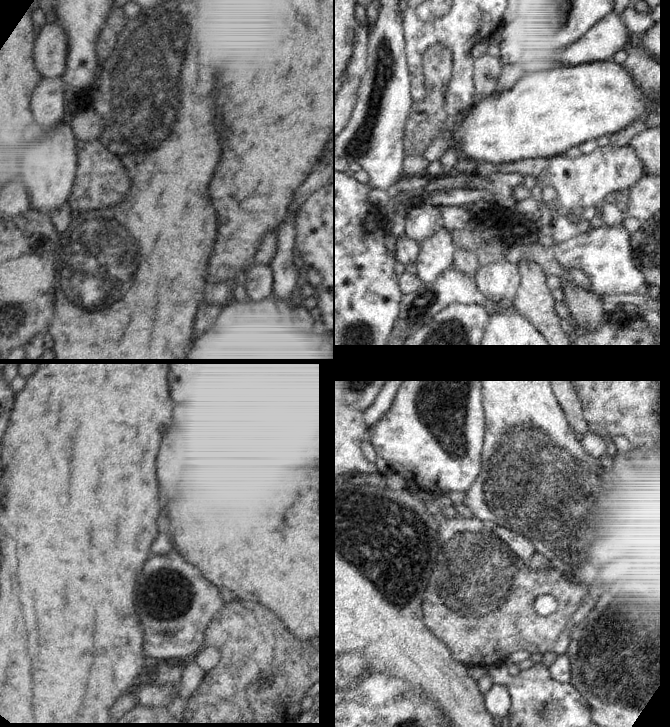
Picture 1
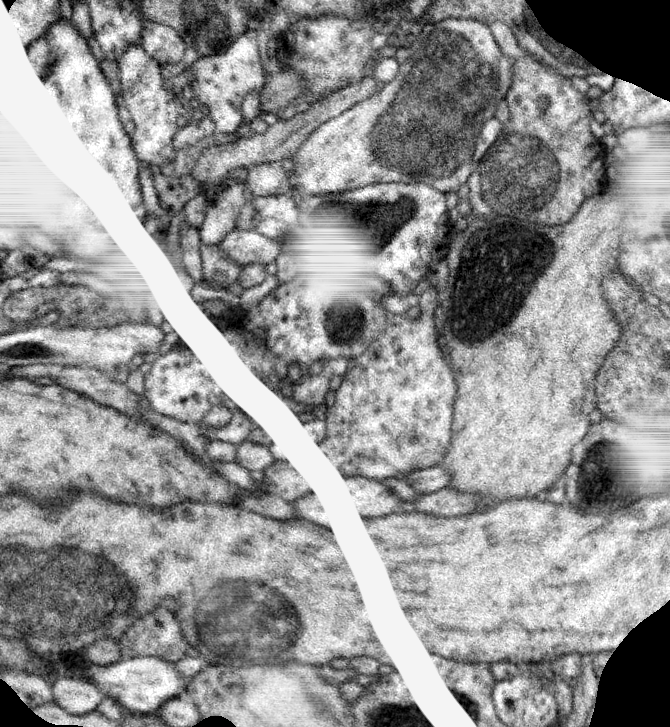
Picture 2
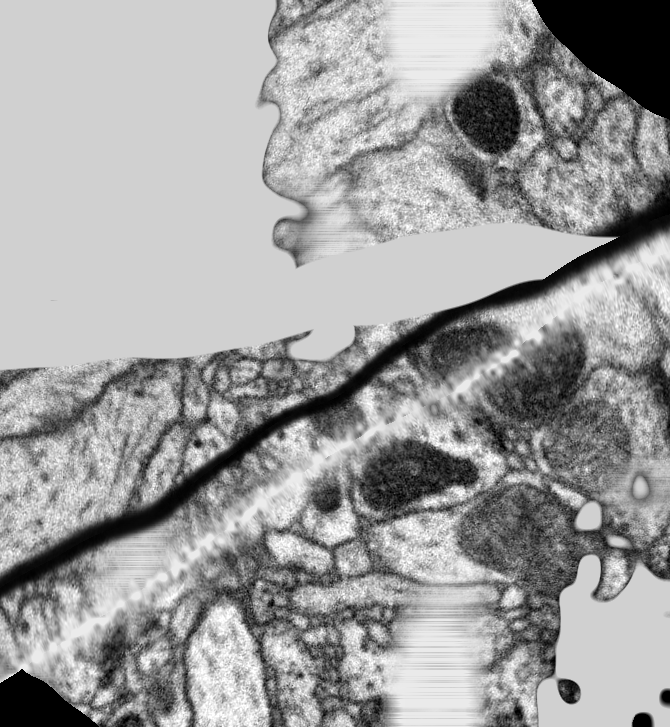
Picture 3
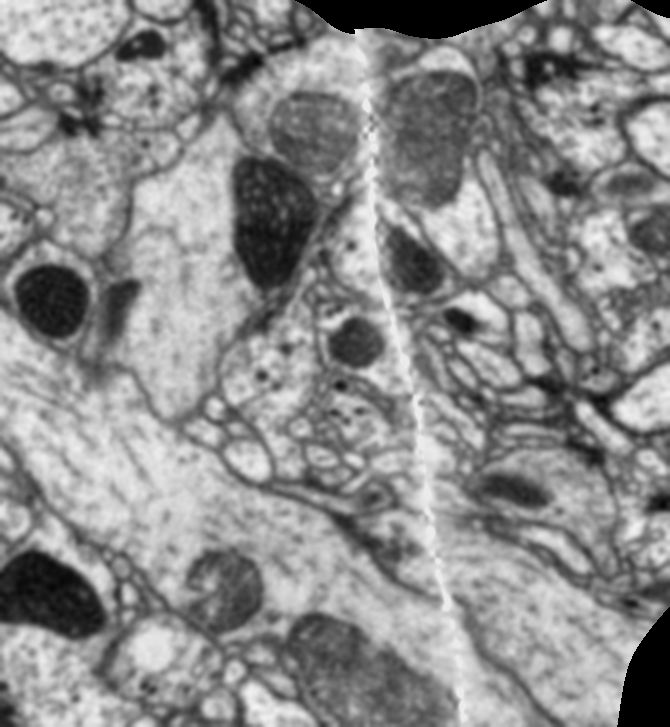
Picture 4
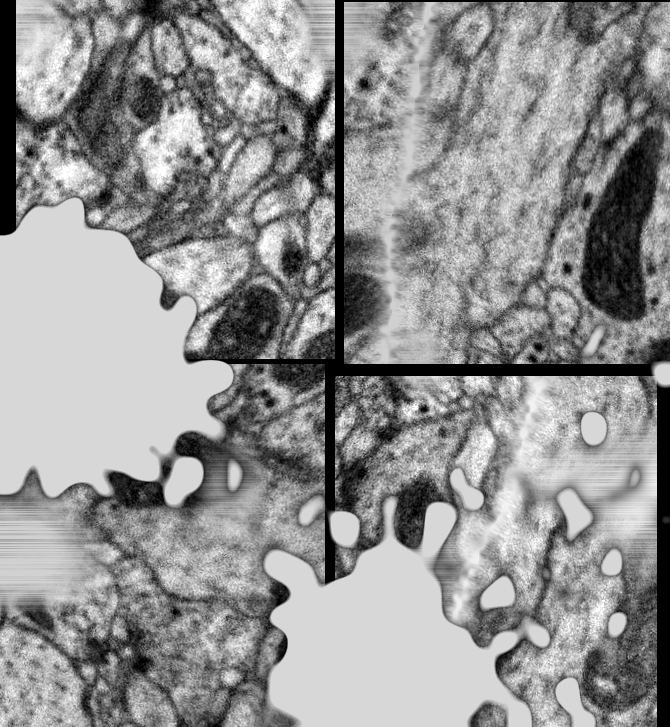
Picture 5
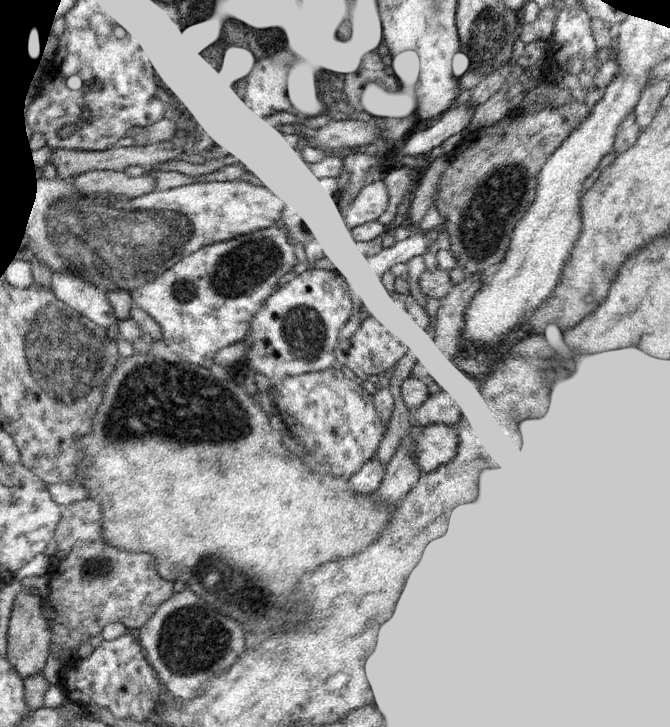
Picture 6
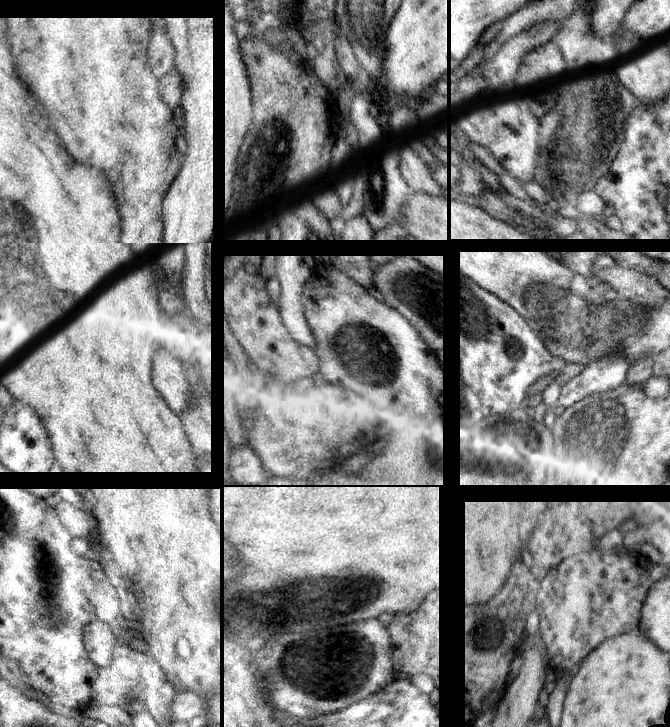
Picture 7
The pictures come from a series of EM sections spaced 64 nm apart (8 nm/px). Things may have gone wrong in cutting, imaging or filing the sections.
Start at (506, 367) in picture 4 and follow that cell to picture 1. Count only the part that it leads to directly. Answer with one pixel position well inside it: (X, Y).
(435, 254)

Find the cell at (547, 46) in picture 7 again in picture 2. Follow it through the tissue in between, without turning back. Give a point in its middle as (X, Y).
(163, 44)

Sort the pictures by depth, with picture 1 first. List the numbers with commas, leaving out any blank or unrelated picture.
1, 2, 3, 4, 5, 6, 7

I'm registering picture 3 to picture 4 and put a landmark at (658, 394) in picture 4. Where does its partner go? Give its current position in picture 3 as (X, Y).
(233, 658)

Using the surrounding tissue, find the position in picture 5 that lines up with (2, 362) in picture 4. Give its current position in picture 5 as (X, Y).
(425, 319)

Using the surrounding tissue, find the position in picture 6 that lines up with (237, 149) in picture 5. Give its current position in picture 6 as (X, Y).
(335, 118)

